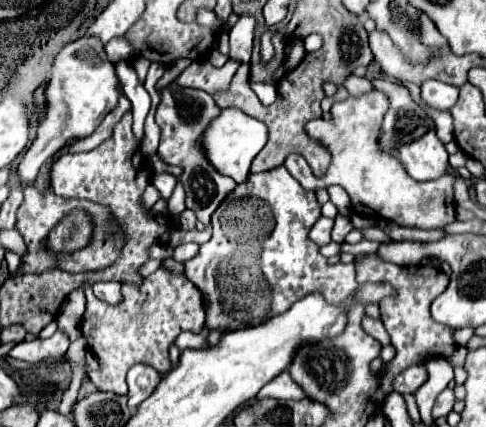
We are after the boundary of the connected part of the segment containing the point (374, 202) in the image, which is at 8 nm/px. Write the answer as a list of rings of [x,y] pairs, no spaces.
[[[370,90],[360,96],[348,96],[342,102],[336,102],[330,110],[332,120],[310,120],[306,124],[306,134],[312,140],[318,140],[332,156],[332,162],[322,178],[314,178],[314,172],[310,170],[310,164],[306,158],[298,152],[292,152],[284,166],[288,172],[308,190],[328,188],[332,184],[342,186],[350,202],[354,206],[354,212],[364,216],[382,216],[386,220],[392,220],[400,226],[416,226],[416,228],[442,228],[444,224],[452,222],[456,218],[456,204],[454,204],[454,176],[446,174],[438,180],[430,182],[418,182],[406,174],[406,170],[400,166],[398,158],[392,158],[390,154],[384,154],[378,148],[376,136],[378,136],[378,122],[384,118],[386,110],[390,106],[390,100],[380,90]]]

